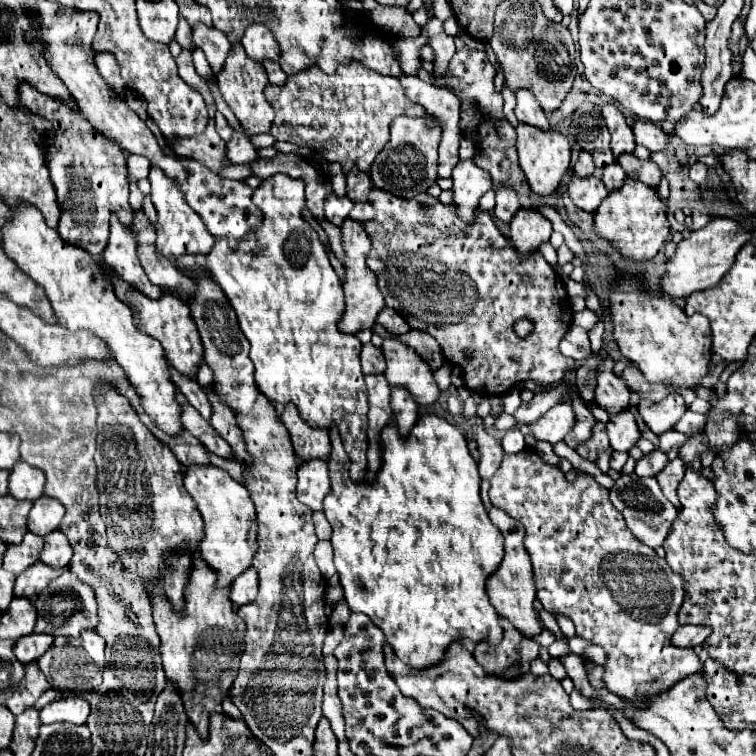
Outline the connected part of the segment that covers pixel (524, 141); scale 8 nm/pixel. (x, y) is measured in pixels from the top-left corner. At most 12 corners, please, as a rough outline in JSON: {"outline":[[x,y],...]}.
{"outline":[[516,128],[516,150],[534,194],[558,190],[570,166],[560,130]]}

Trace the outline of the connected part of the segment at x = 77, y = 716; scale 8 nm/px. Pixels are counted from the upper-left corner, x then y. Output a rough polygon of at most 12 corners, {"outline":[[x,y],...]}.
{"outline":[[68,696],[40,710],[42,724],[86,724],[90,704]]}

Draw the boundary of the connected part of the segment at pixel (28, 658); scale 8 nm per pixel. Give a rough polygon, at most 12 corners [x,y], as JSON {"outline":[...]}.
{"outline":[[50,634],[16,640],[14,654],[22,664],[38,660],[50,646]]}

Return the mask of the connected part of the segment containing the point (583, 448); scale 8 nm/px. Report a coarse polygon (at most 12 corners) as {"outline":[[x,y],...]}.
{"outline":[[598,420],[594,436],[576,452],[594,462],[608,448],[606,424]]}

